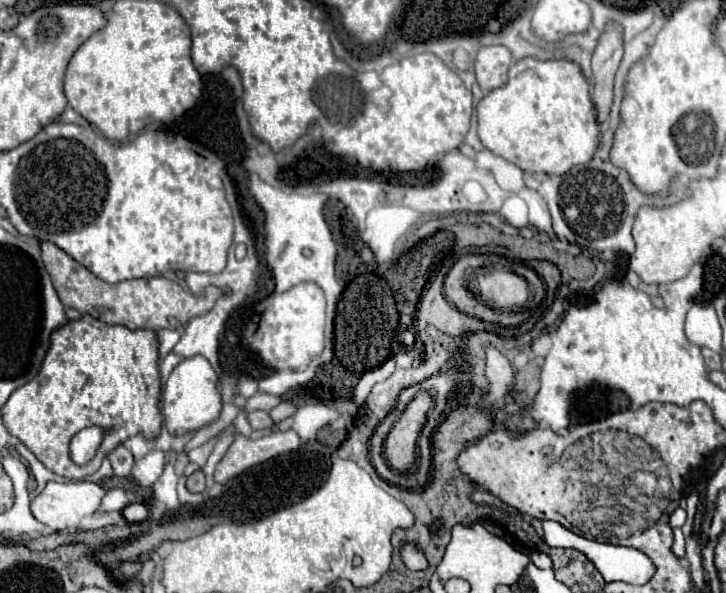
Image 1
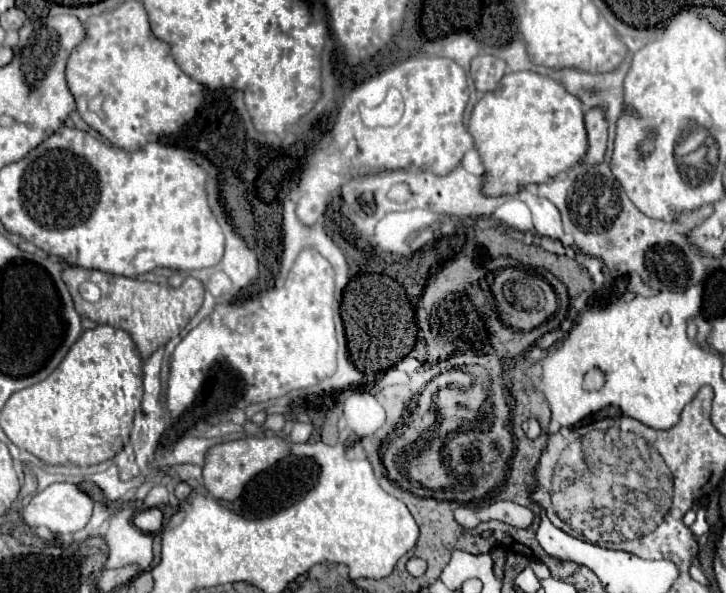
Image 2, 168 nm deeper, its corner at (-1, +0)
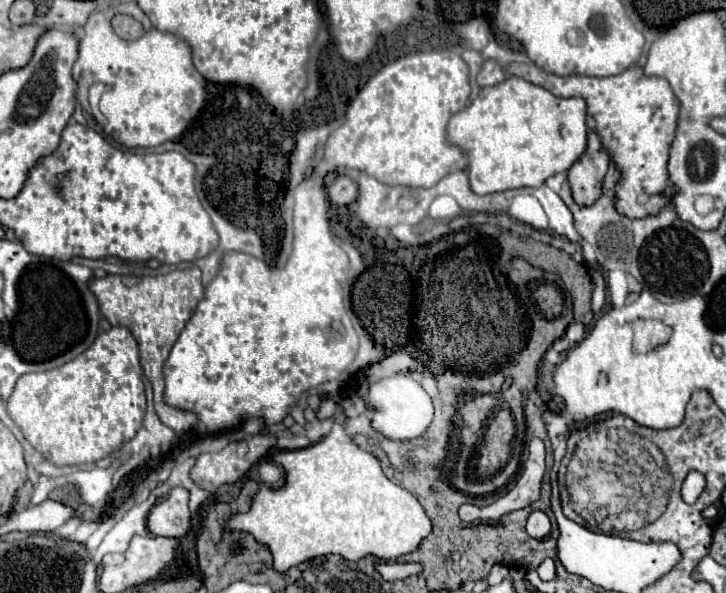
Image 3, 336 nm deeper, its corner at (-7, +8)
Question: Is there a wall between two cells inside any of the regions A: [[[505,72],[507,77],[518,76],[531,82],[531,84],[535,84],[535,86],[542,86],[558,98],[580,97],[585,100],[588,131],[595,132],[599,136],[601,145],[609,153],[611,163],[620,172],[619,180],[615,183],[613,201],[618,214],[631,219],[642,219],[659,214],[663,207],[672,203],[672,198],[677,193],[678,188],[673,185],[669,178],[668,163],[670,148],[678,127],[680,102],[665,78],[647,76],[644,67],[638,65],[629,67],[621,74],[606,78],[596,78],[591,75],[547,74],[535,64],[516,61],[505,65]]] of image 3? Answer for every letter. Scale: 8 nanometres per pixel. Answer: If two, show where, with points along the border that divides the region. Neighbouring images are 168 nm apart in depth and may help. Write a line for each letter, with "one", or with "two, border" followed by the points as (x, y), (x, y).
A: one

